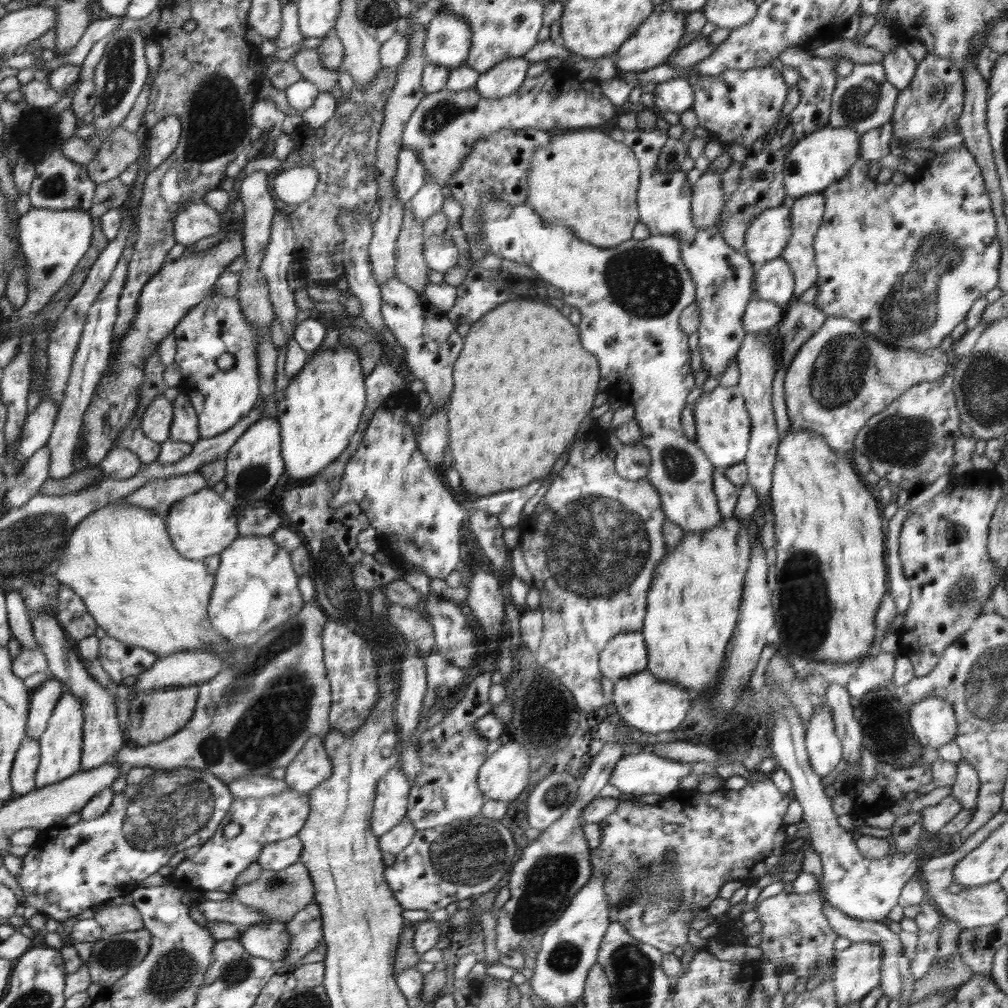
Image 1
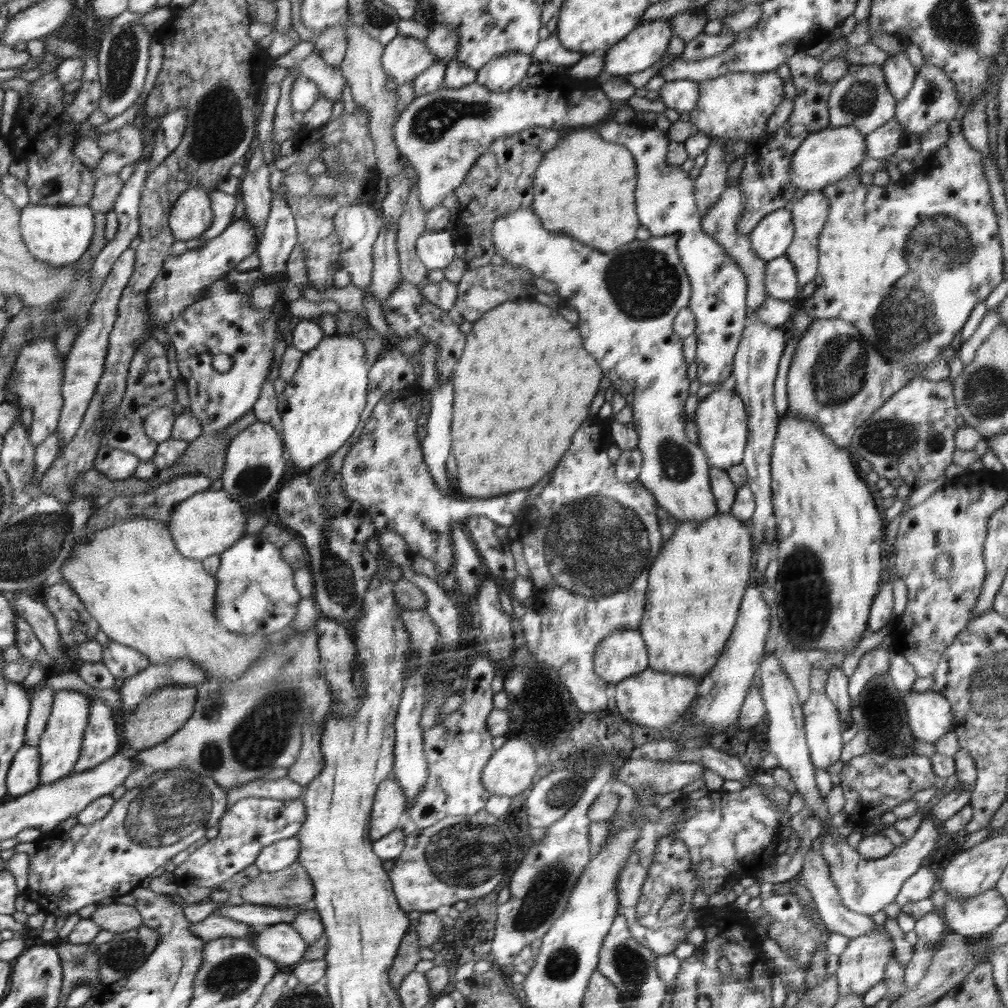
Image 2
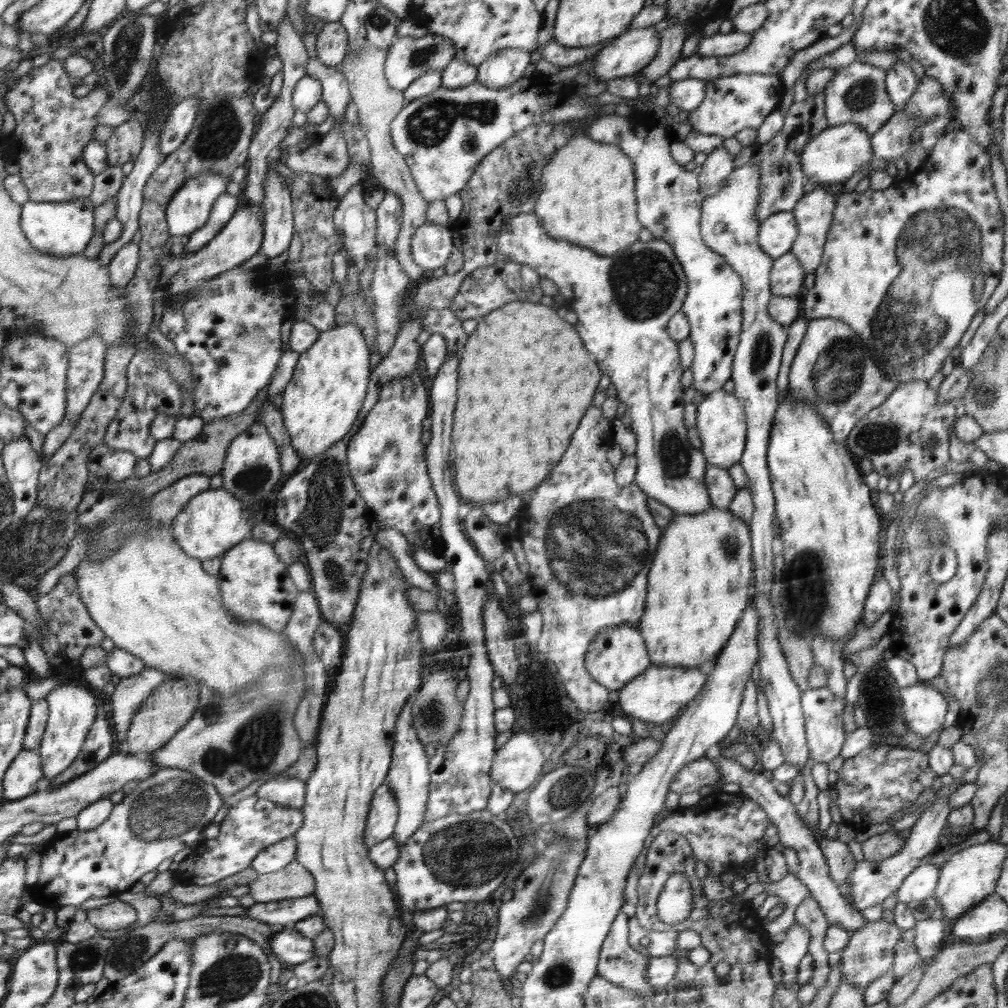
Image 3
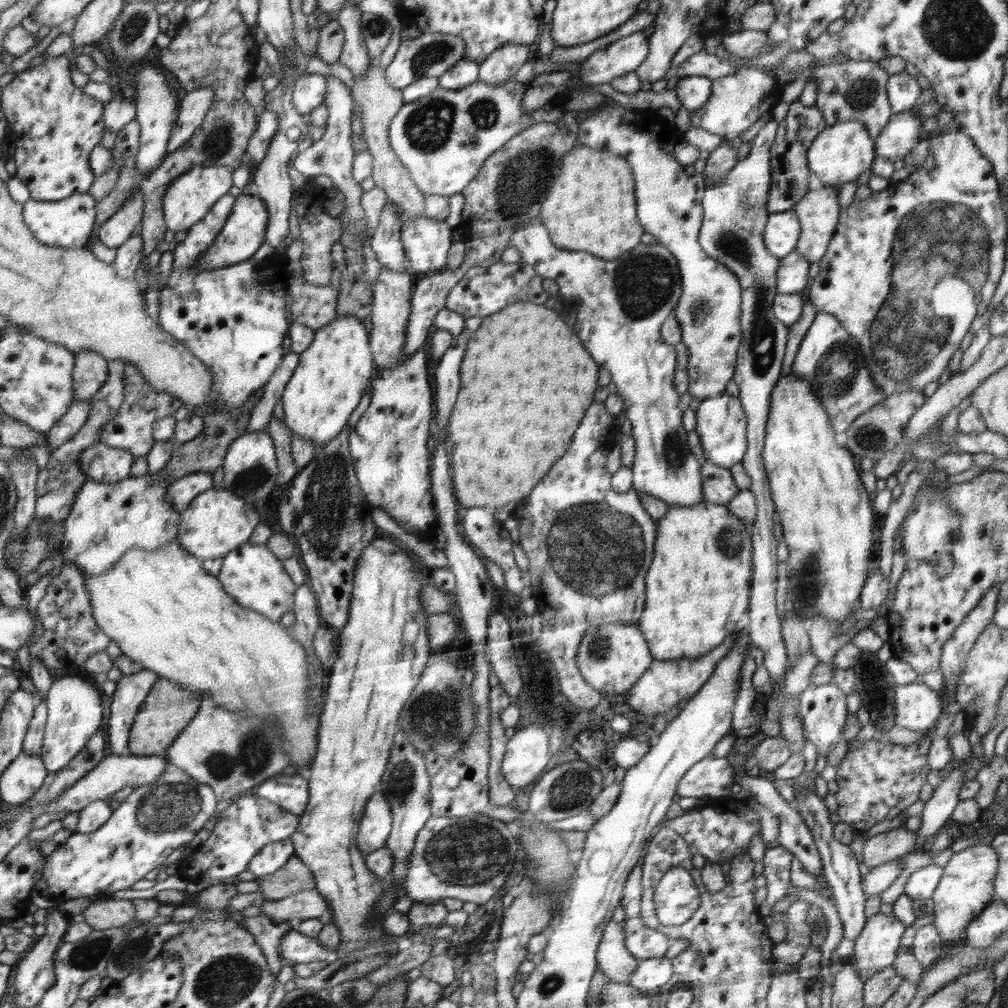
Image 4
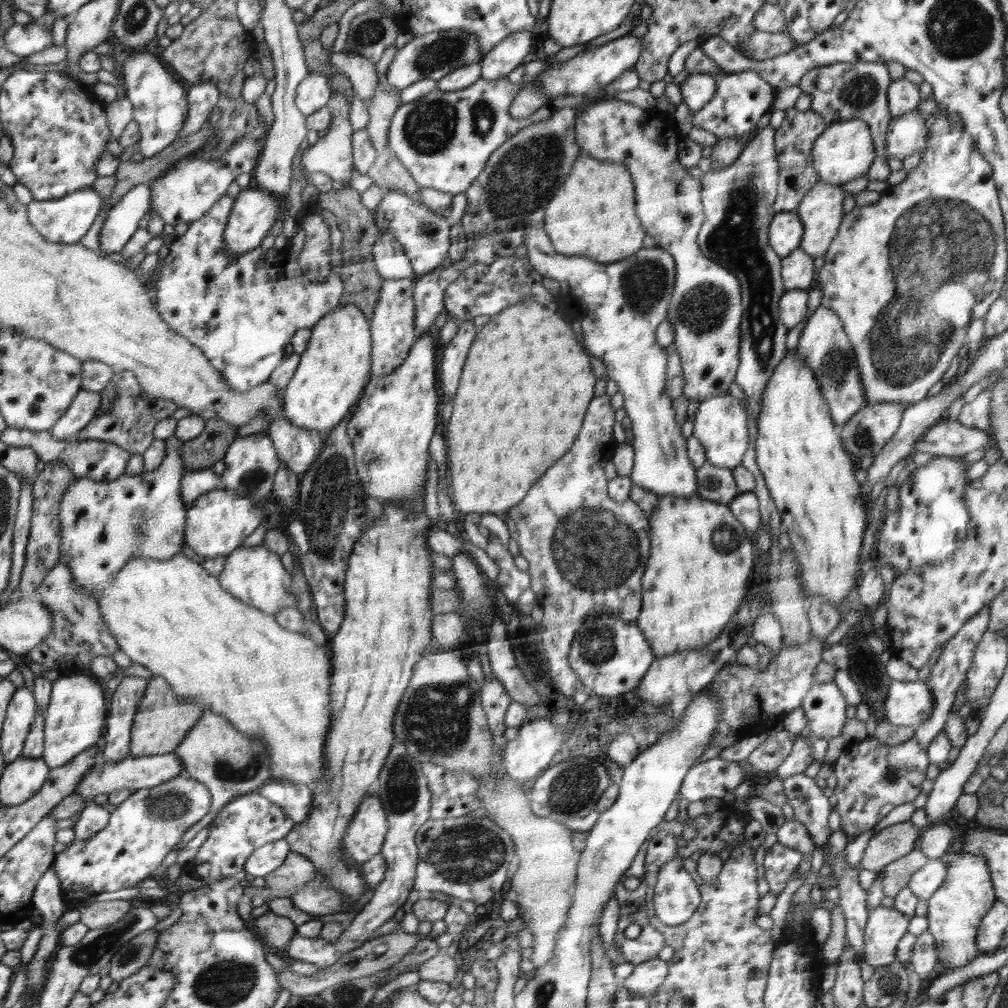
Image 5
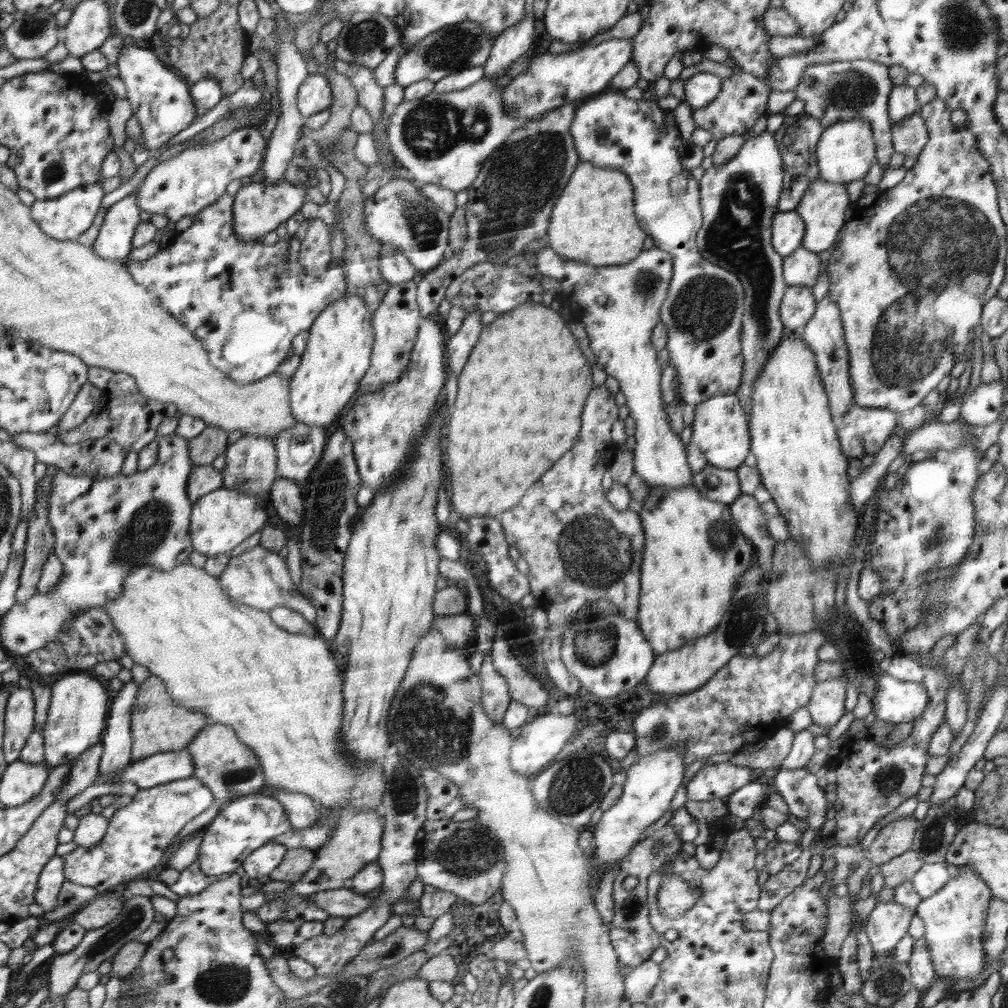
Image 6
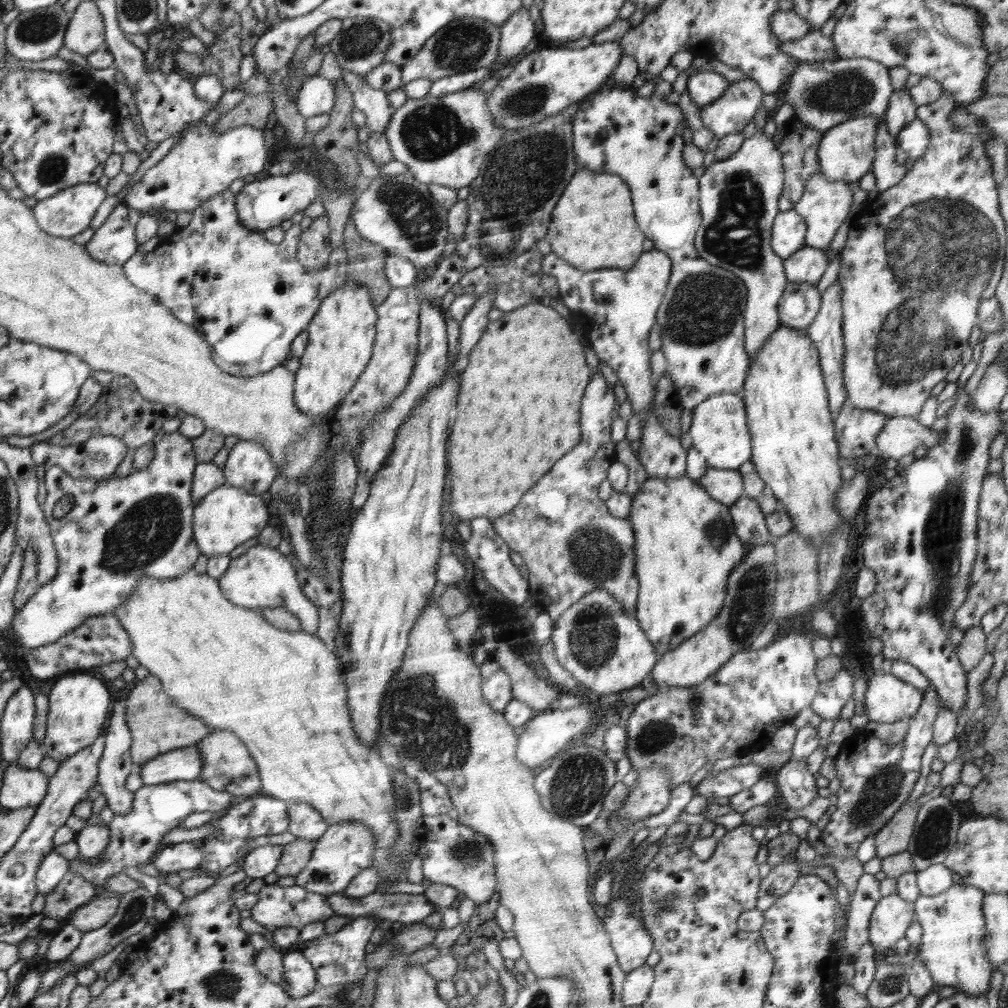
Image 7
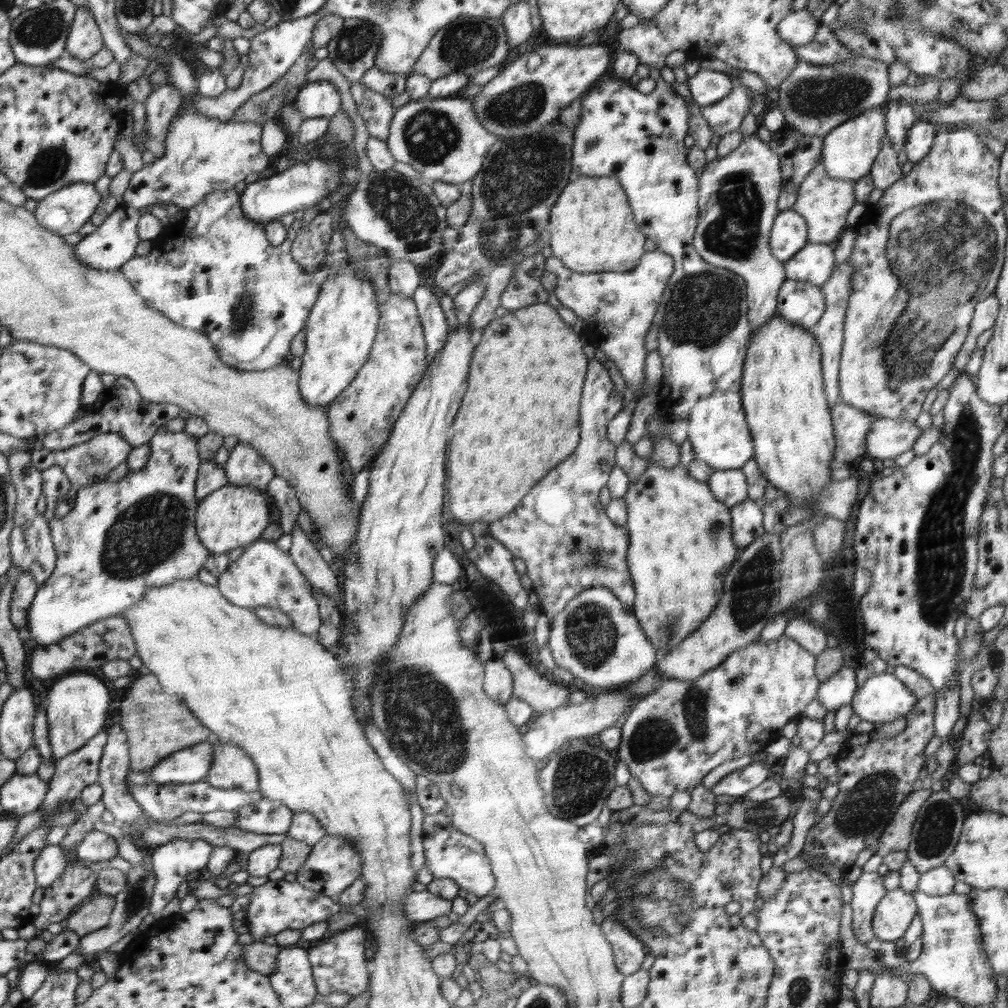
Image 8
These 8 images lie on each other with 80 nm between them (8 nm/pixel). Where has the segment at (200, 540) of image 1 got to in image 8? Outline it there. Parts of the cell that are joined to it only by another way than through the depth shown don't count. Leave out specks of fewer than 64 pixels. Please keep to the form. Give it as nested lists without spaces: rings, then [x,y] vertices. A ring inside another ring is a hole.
[[[226,485],[205,496],[198,504],[195,512],[195,523],[198,528],[199,539],[210,553],[222,554],[251,545],[260,538],[268,522],[270,510],[262,491],[252,487],[240,485]]]

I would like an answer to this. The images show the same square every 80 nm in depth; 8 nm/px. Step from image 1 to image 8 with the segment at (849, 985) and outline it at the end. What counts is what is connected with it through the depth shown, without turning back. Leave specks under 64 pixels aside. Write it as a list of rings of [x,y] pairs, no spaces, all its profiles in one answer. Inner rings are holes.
[[[900,887],[886,891],[876,905],[872,919],[871,927],[876,938],[886,944],[902,939],[917,912],[912,893]]]

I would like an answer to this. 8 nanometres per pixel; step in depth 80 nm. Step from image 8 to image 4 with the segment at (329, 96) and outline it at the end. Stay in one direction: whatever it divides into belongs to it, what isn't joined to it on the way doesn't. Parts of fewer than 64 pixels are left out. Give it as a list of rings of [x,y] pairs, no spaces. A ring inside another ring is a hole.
[[[310,73],[300,76],[293,88],[292,104],[297,112],[308,118],[308,114],[324,102],[327,78]]]

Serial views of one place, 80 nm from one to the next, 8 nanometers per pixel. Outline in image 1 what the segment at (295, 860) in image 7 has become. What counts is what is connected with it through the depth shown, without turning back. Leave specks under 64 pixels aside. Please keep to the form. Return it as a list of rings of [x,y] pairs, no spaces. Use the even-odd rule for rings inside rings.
[[[298,861],[294,865],[288,866],[285,870],[263,870],[256,880],[236,888],[233,893],[235,894],[235,900],[249,906],[251,909],[263,912],[266,921],[269,922],[294,916],[308,904],[314,902],[315,887],[314,881],[311,879],[310,870],[307,869],[306,865],[302,865]]]

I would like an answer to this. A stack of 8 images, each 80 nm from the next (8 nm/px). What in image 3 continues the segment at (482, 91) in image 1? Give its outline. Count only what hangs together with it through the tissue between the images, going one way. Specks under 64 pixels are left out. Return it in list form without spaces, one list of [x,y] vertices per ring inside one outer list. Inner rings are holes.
[[[506,49],[477,66],[476,80],[490,88],[509,87],[522,78],[528,64],[530,64],[530,53],[527,50]]]

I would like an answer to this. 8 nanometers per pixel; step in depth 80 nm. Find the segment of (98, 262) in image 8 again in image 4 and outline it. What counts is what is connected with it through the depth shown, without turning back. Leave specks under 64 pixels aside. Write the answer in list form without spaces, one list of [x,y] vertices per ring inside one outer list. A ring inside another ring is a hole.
[[[141,196],[126,201],[100,226],[97,238],[108,248],[118,249],[131,238],[134,228],[142,218],[142,206],[145,206]]]

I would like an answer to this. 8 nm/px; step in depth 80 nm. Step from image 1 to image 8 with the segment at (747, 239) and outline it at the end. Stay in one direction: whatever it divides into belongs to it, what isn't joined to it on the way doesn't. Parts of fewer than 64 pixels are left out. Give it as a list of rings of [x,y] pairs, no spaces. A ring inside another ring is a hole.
[[[793,208],[779,211],[771,233],[769,244],[774,258],[784,263],[792,259],[804,246],[807,246],[807,222]]]

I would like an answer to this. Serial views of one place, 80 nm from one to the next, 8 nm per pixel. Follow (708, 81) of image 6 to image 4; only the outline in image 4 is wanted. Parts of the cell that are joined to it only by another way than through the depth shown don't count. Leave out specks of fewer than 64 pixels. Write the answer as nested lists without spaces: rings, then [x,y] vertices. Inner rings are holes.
[[[694,75],[681,78],[676,87],[680,104],[687,111],[699,110],[710,98],[713,80],[710,77]]]

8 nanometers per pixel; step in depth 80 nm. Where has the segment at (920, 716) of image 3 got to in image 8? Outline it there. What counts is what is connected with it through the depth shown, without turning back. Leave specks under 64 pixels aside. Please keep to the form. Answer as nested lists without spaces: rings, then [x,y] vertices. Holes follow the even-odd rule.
[[[875,674],[857,688],[852,697],[853,713],[862,721],[891,723],[908,714],[918,698],[894,674]]]

